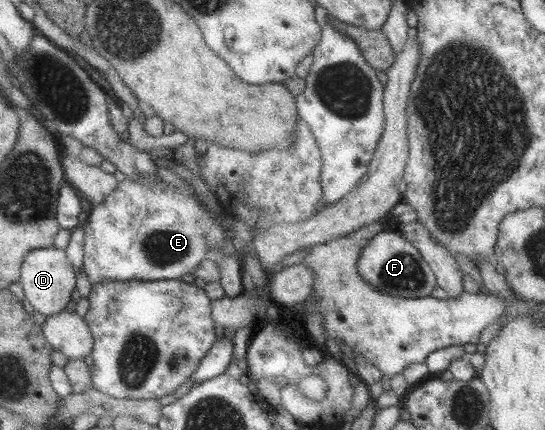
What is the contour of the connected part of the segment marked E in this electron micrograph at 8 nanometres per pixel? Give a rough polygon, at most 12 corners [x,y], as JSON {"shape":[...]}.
{"shape":[[125,177],[92,206],[83,267],[102,280],[193,275],[223,225],[190,183]]}

